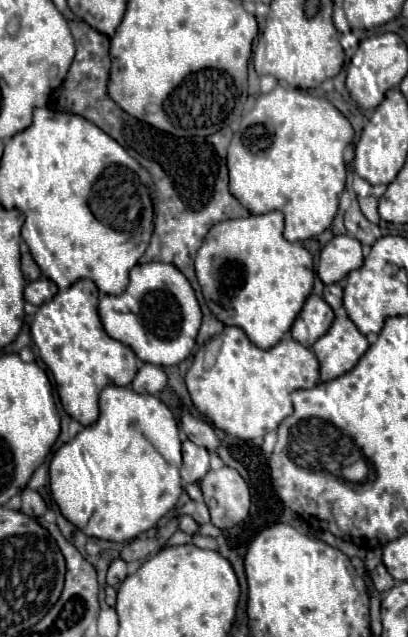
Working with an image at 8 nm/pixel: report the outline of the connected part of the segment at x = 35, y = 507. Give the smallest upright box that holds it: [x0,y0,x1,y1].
[21,487,47,519]

